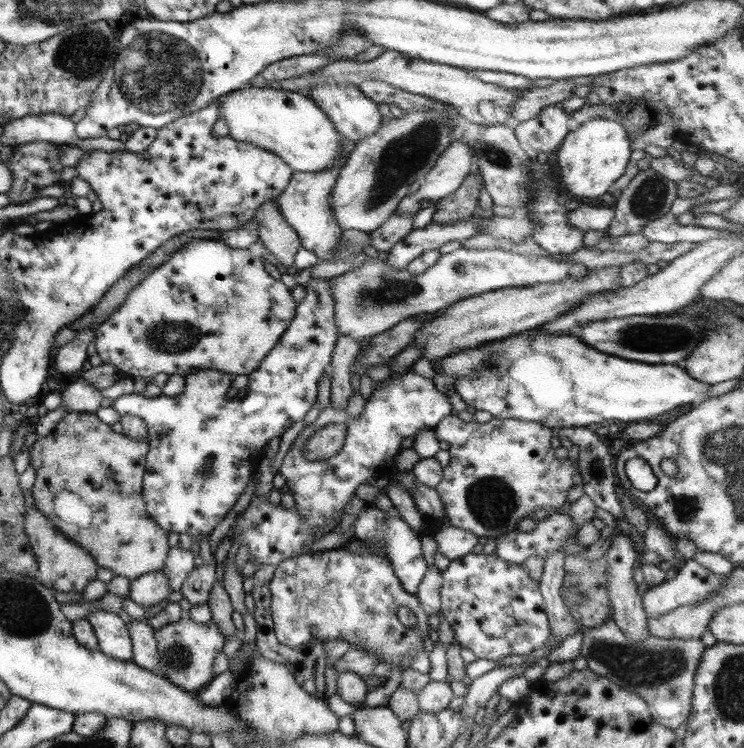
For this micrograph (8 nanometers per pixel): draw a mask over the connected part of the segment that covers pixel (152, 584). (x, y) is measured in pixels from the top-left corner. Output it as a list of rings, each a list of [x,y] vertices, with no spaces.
[[[162,570],[150,572],[131,582],[129,598],[143,607],[152,607],[171,598],[171,587]]]

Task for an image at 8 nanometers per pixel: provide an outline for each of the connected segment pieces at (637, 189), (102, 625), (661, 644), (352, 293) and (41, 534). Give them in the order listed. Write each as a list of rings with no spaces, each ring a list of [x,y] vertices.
[[[650,167],[639,171],[630,184],[618,193],[614,220],[610,222],[606,235],[615,237],[642,232],[642,227],[646,227],[648,222],[667,216],[677,197],[678,189],[675,182],[661,176]]]
[[[93,610],[87,614],[87,620],[96,633],[98,650],[120,661],[132,661],[133,642],[129,628],[117,614]]]
[[[612,616],[600,627],[586,628],[583,633],[580,656],[586,658],[587,669],[608,678],[620,688],[640,696],[648,703],[652,718],[658,723],[676,730],[688,720],[692,710],[692,698],[696,668],[700,664],[706,645],[701,638],[658,638],[648,635],[632,643]]]
[[[464,248],[441,255],[438,262],[423,274],[412,275],[407,269],[394,269],[386,261],[368,259],[360,267],[332,279],[332,298],[336,310],[336,328],[339,335],[350,339],[370,341],[388,328],[417,314],[434,313],[448,308],[470,296],[512,287],[528,287],[538,284],[558,283],[574,277],[582,279],[590,268],[582,264],[564,264],[548,256],[514,254],[506,250],[478,250]]]
[[[35,505],[27,507],[24,532],[37,560],[38,580],[45,588],[52,589],[52,592],[59,590],[78,596],[91,581],[96,579],[99,565],[92,554],[75,544],[74,541],[70,541],[50,520],[46,519],[46,516],[42,515],[42,511],[38,510]]]

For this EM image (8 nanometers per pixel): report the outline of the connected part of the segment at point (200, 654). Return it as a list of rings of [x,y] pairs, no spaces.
[[[185,617],[178,622],[159,628],[155,631],[155,639],[158,652],[162,658],[165,658],[165,667],[158,670],[158,675],[188,693],[195,690],[201,692],[215,678],[212,663],[214,658],[222,652],[222,647],[226,643],[222,631],[218,629],[218,624],[212,621],[199,624]]]

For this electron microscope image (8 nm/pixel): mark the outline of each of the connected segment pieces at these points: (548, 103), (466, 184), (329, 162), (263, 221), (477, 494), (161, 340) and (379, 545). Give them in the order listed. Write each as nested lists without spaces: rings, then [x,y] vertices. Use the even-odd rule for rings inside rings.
[[[555,80],[546,88],[532,88],[524,91],[521,98],[511,109],[512,125],[535,118],[543,109],[559,105],[564,100],[573,96],[572,91],[577,87],[574,82],[568,80]]]
[[[480,173],[471,174],[462,181],[458,191],[438,202],[437,212],[432,216],[432,223],[454,225],[475,216],[479,208],[480,191],[483,189]]]
[[[246,87],[232,92],[230,98],[222,100],[219,106],[221,107],[219,118],[226,121],[226,126],[230,129],[230,139],[272,152],[284,160],[294,172],[320,172],[330,169],[338,165],[344,155],[341,136],[328,116],[314,103],[314,100],[294,91]]]
[[[275,200],[262,204],[255,213],[260,240],[286,268],[293,266],[294,256],[301,246],[301,240],[290,224],[281,215]]]
[[[450,414],[442,418],[435,428],[438,440],[452,444],[452,468],[450,462],[443,468],[442,480],[435,488],[446,509],[446,522],[475,536],[496,540],[498,536],[516,531],[518,522],[524,517],[528,518],[530,512],[538,508],[547,510],[549,514],[555,513],[566,502],[570,488],[581,483],[578,462],[568,457],[564,460],[556,458],[555,449],[550,445],[553,432],[546,430],[546,426],[542,424],[530,420],[494,417],[482,424],[476,421],[466,422]],[[467,466],[474,466],[474,474],[464,474],[463,470]]]
[[[196,239],[191,240],[190,242],[187,242],[186,244],[183,244],[176,252],[172,253],[172,256],[164,262],[164,264],[161,264],[158,266],[158,268],[155,268],[146,278],[144,278],[143,282],[140,282],[134,290],[131,290],[128,293],[128,296],[126,296],[126,300],[122,303],[122,306],[118,308],[106,322],[102,322],[102,324],[97,325],[96,328],[96,351],[98,351],[98,354],[100,355],[100,358],[102,359],[102,363],[104,364],[112,364],[112,366],[118,368],[118,371],[122,371],[122,374],[125,375],[125,377],[130,377],[131,379],[138,378],[138,376],[143,376],[144,378],[149,378],[152,382],[152,378],[156,376],[156,374],[160,374],[160,372],[164,372],[164,374],[180,374],[180,376],[185,377],[187,374],[194,374],[196,370],[218,370],[218,372],[226,372],[226,374],[230,374],[232,376],[240,375],[240,374],[246,374],[249,375],[251,372],[254,372],[254,370],[258,369],[260,366],[260,363],[264,360],[264,357],[274,349],[274,346],[278,345],[278,342],[280,341],[280,338],[282,337],[282,334],[286,332],[286,328],[290,326],[291,320],[295,317],[296,314],[296,308],[297,304],[294,300],[294,297],[292,296],[290,288],[284,284],[281,280],[274,279],[264,268],[264,258],[261,257],[260,253],[256,250],[249,250],[249,249],[237,249],[237,248],[230,248],[230,245],[226,245],[224,241],[220,241],[219,239],[216,240],[202,240],[202,239]]]
[[[369,502],[366,503],[364,510],[358,514],[353,523],[354,537],[358,541],[371,542],[373,548],[389,560],[394,575],[399,579],[404,590],[416,596],[418,588],[429,570],[428,562],[422,554],[421,535],[414,532],[398,514],[384,512]]]

